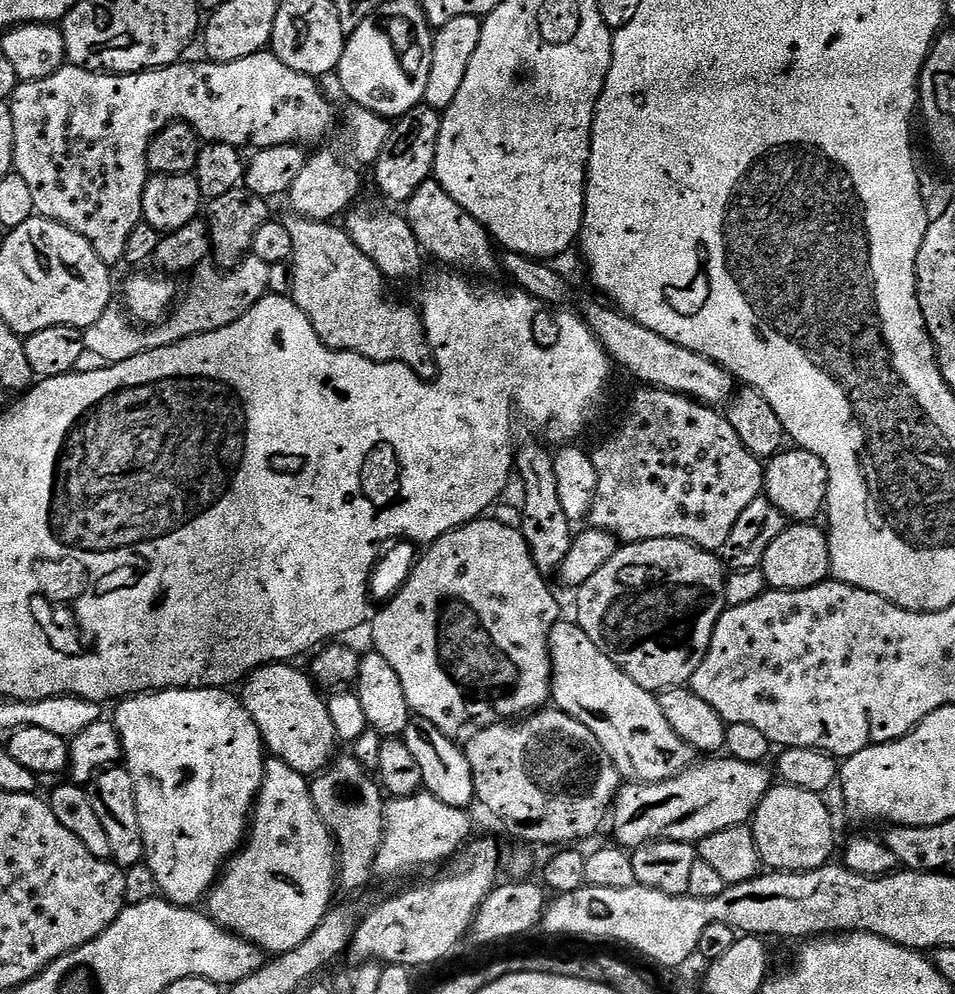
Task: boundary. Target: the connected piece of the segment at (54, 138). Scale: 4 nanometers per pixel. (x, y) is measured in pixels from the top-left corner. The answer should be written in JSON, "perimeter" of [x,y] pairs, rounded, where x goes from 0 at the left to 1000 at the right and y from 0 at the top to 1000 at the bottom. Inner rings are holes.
{"perimeter":[[[284,50],[262,54],[262,58],[249,58],[249,62],[232,62],[231,64],[221,62],[213,62],[214,64],[193,63],[185,62],[173,68],[159,68],[156,72],[136,72],[133,74],[110,74],[108,72],[95,72],[89,68],[68,66],[57,74],[52,74],[52,78],[26,80],[18,84],[12,95],[10,108],[15,119],[15,159],[13,164],[15,172],[27,182],[31,196],[36,198],[38,216],[47,217],[57,223],[65,223],[65,227],[73,227],[73,231],[77,231],[77,235],[86,235],[86,239],[90,239],[90,243],[94,243],[94,247],[98,247],[103,260],[107,260],[107,264],[114,268],[120,268],[121,265],[125,267],[129,263],[132,256],[132,239],[136,239],[140,227],[145,227],[150,222],[149,195],[153,191],[157,180],[155,152],[159,146],[159,140],[171,129],[176,129],[185,123],[198,125],[210,142],[219,145],[240,145],[250,151],[271,151],[283,147],[295,147],[296,145],[312,145],[315,147],[327,145],[326,147],[331,147],[342,142],[353,128],[354,113],[352,117],[347,103],[339,98],[339,93],[335,90],[336,81],[330,76],[321,76],[312,70],[304,70],[304,66],[299,66],[299,62],[291,59]]]}

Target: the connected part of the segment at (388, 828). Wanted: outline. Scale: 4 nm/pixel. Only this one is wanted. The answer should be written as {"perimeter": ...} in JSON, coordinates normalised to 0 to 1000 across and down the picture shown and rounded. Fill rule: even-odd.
{"perimeter":[[[443,795],[434,801],[407,804],[402,810],[402,842],[394,860],[393,880],[423,881],[447,869],[472,866],[495,840],[490,820],[487,814],[467,811],[467,807],[459,807],[459,803]]]}

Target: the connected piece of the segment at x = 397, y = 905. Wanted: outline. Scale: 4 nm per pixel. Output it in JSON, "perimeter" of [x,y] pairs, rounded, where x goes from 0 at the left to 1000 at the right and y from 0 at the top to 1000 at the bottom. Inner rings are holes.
{"perimeter":[[[495,844],[493,848],[489,850],[488,856],[485,859],[479,860],[476,862],[473,874],[466,879],[462,885],[452,885],[449,889],[440,889],[437,893],[431,893],[428,897],[419,897],[416,901],[410,901],[407,905],[402,905],[385,923],[378,925],[373,931],[373,939],[369,942],[369,948],[366,951],[366,962],[373,965],[372,969],[374,971],[384,970],[386,968],[401,968],[403,971],[407,970],[421,970],[426,972],[428,975],[436,976],[439,970],[457,970],[460,966],[465,966],[477,953],[482,950],[482,945],[485,942],[489,943],[491,941],[492,935],[494,933],[494,925],[498,922],[498,918],[505,911],[505,907],[508,903],[515,898],[515,894],[519,892],[521,888],[521,882],[519,880],[524,877],[524,853],[515,845],[498,845]]]}

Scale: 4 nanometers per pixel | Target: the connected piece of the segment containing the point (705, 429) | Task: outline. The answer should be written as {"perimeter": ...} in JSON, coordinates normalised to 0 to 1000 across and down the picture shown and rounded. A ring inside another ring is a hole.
{"perimeter":[[[667,390],[653,424],[618,455],[626,477],[619,530],[643,537],[653,547],[702,541],[753,556],[764,541],[764,533],[769,533],[769,525],[799,496],[801,468],[777,449],[777,441],[773,441],[757,413],[695,390]]]}

